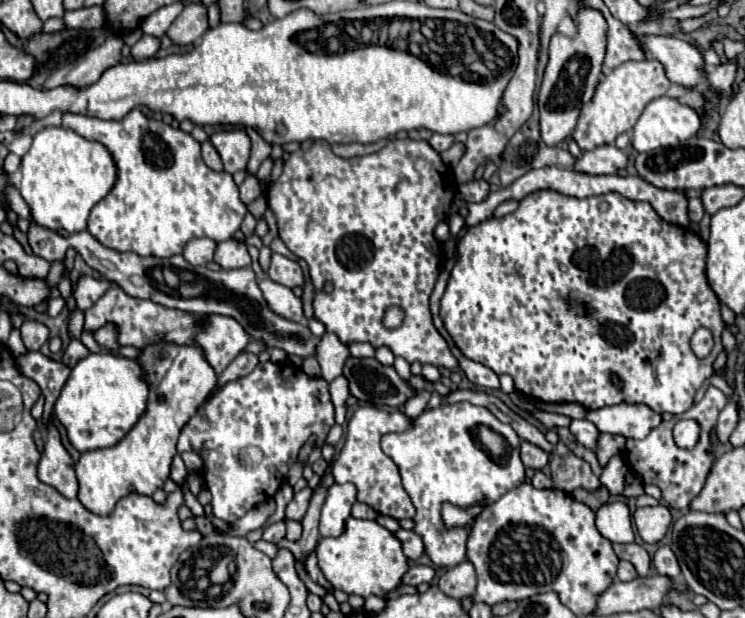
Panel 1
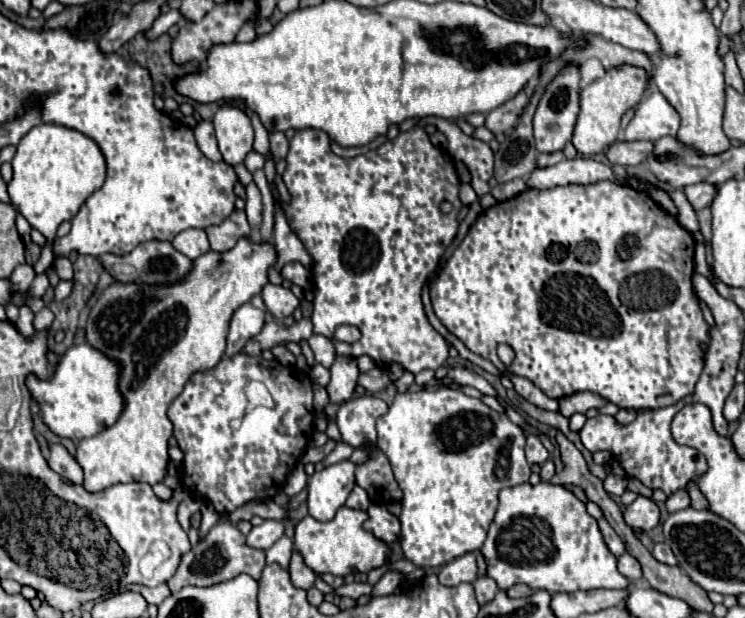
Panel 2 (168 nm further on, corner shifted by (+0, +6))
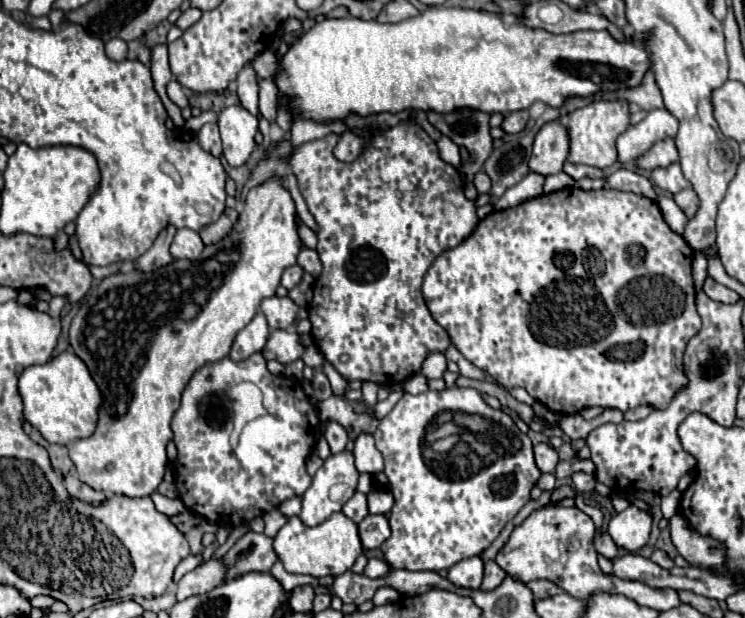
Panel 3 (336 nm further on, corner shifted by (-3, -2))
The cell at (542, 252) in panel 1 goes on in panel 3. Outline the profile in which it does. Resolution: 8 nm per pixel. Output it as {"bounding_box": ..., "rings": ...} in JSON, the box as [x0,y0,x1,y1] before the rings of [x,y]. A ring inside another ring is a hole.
{"bounding_box":[423,188,701,416],"rings":[[[565,188],[559,192],[543,194],[535,200],[527,200],[507,210],[495,210],[485,216],[469,238],[465,238],[457,248],[443,252],[433,262],[423,282],[423,298],[431,316],[437,320],[439,326],[443,326],[443,330],[447,330],[453,346],[471,364],[487,372],[497,384],[507,390],[515,386],[525,388],[551,412],[569,416],[589,406],[617,408],[625,412],[643,404],[651,404],[655,410],[659,410],[667,408],[667,404],[671,404],[671,396],[675,396],[675,392],[679,392],[679,388],[687,384],[687,376],[683,376],[683,352],[687,348],[687,342],[701,328],[701,316],[695,310],[695,290],[691,280],[693,258],[693,248],[683,240],[683,236],[675,234],[665,224],[657,202],[633,192],[621,192],[613,188],[589,192],[581,188]]]}

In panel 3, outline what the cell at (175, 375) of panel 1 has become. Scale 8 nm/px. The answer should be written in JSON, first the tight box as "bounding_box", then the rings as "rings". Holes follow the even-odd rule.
{"bounding_box":[67,178,301,496],"rings":[[[271,178],[267,180],[263,186],[257,186],[253,188],[247,198],[245,198],[245,204],[239,212],[239,222],[235,224],[235,228],[229,232],[227,238],[223,238],[219,244],[213,244],[213,246],[205,246],[203,250],[203,258],[197,258],[197,260],[175,260],[171,262],[169,266],[165,268],[159,268],[155,272],[149,272],[149,274],[141,274],[137,270],[129,270],[129,272],[117,272],[113,276],[107,276],[97,288],[93,288],[87,296],[85,296],[85,304],[81,304],[79,312],[75,314],[73,322],[71,322],[71,330],[69,330],[69,342],[75,350],[75,354],[87,364],[91,376],[95,378],[97,386],[101,388],[101,394],[103,394],[103,408],[99,412],[99,424],[97,424],[97,430],[93,432],[93,436],[89,438],[83,438],[83,440],[77,440],[77,442],[71,442],[67,448],[69,448],[69,456],[71,460],[75,462],[75,468],[77,468],[77,474],[79,478],[95,488],[97,492],[105,492],[105,494],[123,494],[123,496],[149,496],[157,490],[157,486],[163,482],[163,476],[165,476],[165,464],[167,464],[167,452],[165,452],[165,446],[167,442],[173,438],[173,432],[169,428],[169,422],[175,414],[175,410],[179,408],[179,400],[181,400],[181,392],[183,388],[187,386],[189,378],[193,376],[195,370],[199,370],[205,362],[217,362],[225,356],[229,356],[229,350],[231,350],[231,344],[237,336],[237,332],[247,326],[251,322],[251,318],[255,316],[255,312],[259,310],[259,304],[263,298],[269,298],[275,294],[279,282],[281,282],[281,274],[285,268],[293,266],[297,262],[297,254],[299,254],[299,248],[301,248],[301,240],[299,240],[299,234],[297,234],[297,226],[295,226],[295,204],[293,204],[293,198],[291,194],[281,186],[281,180],[279,178]]]}

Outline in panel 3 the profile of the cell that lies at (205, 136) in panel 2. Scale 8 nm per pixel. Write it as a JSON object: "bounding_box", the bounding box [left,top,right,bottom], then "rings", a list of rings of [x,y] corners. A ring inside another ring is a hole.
{"bounding_box":[197,122,223,158],"rings":[[[211,122],[211,124],[205,124],[201,128],[201,132],[197,134],[199,138],[199,144],[205,152],[209,152],[211,156],[219,158],[223,154],[223,148],[221,148],[221,138],[219,138],[219,130],[217,130],[217,124]]]}

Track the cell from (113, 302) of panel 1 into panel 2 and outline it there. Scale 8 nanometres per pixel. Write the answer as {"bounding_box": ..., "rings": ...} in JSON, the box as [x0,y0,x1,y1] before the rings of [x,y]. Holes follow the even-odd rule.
{"bounding_box":[226,304,264,356],"rings":[[[244,304],[240,306],[230,322],[230,334],[228,334],[228,348],[226,348],[226,356],[234,356],[238,354],[244,344],[254,338],[264,326],[264,312],[254,308],[252,304]]]}

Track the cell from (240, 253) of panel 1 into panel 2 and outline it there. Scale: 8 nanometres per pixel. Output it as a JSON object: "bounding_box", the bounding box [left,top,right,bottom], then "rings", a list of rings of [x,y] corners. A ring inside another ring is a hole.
{"bounding_box":[206,210,250,252],"rings":[[[234,210],[222,224],[208,226],[206,234],[210,240],[210,248],[216,252],[224,252],[232,248],[240,236],[250,234],[250,224],[246,220],[244,210]]]}

